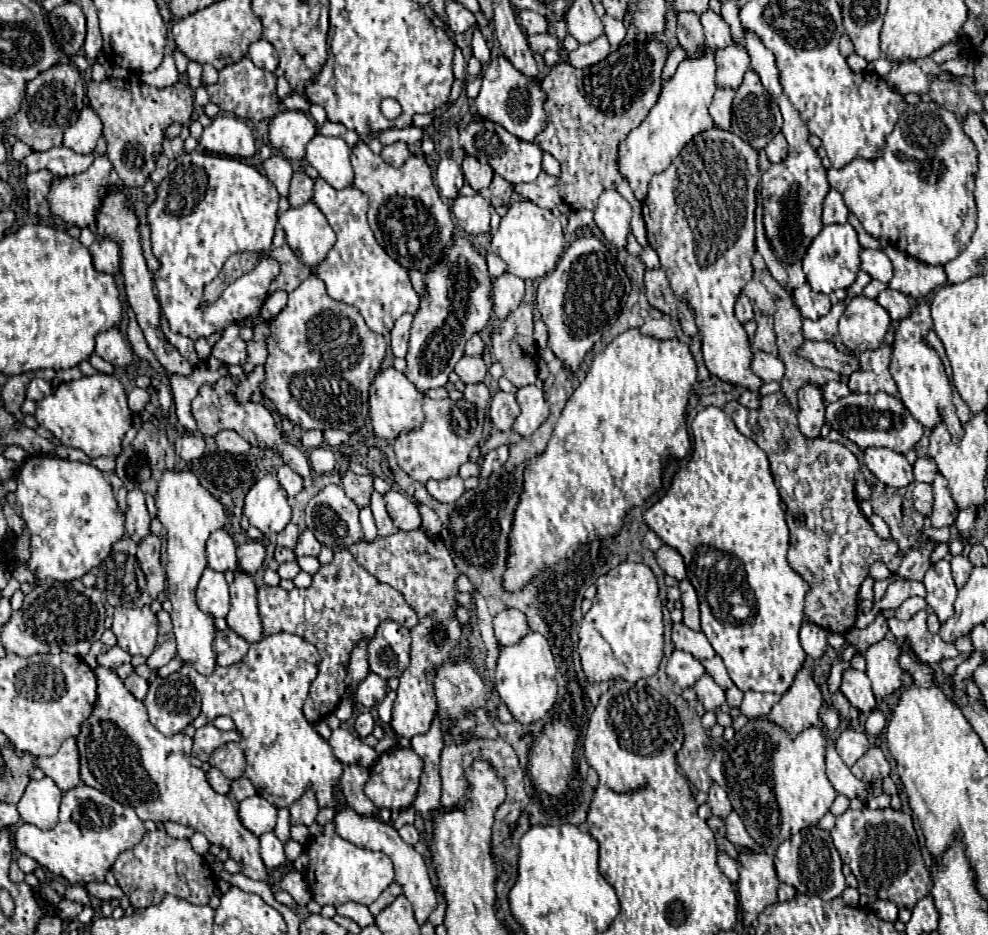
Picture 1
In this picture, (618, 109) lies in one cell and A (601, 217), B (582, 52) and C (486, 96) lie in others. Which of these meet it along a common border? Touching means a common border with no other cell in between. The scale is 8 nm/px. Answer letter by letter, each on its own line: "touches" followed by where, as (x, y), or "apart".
A: touches (600, 195)
B: touches (590, 65)
C: touches (543, 111)

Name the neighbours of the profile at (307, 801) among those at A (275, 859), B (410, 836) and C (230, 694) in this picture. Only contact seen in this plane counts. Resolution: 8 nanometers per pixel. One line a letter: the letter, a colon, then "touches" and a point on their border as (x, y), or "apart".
A: apart
B: apart
C: touches (303, 792)

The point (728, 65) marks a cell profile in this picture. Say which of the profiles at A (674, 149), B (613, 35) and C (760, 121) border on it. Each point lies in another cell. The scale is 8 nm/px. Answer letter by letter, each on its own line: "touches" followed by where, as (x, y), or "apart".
A: touches (715, 69)
B: apart
C: touches (742, 79)

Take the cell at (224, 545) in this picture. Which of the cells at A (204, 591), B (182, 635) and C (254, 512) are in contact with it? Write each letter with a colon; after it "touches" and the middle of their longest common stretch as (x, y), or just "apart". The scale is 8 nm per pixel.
A: touches (215, 569)
B: touches (207, 540)
C: apart

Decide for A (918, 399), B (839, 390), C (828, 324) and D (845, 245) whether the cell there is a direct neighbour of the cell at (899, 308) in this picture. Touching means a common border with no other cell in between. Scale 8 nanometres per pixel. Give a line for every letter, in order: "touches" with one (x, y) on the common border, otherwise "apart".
A: touches (907, 316)
B: apart
C: apart
D: apart

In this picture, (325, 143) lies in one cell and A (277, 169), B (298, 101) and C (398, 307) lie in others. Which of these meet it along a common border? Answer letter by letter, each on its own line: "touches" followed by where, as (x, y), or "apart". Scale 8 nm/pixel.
A: apart
B: apart
C: touches (331, 185)

